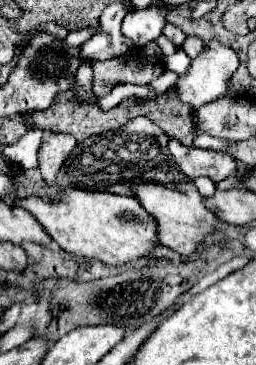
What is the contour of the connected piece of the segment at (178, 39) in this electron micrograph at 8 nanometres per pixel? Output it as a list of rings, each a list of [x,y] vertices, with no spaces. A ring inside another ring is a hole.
[[[166,24],[166,28],[164,28],[164,36],[168,38],[168,40],[172,40],[178,48],[184,44],[184,40],[186,40],[186,36],[184,36],[184,32],[180,30],[180,28],[176,28],[174,24]]]

